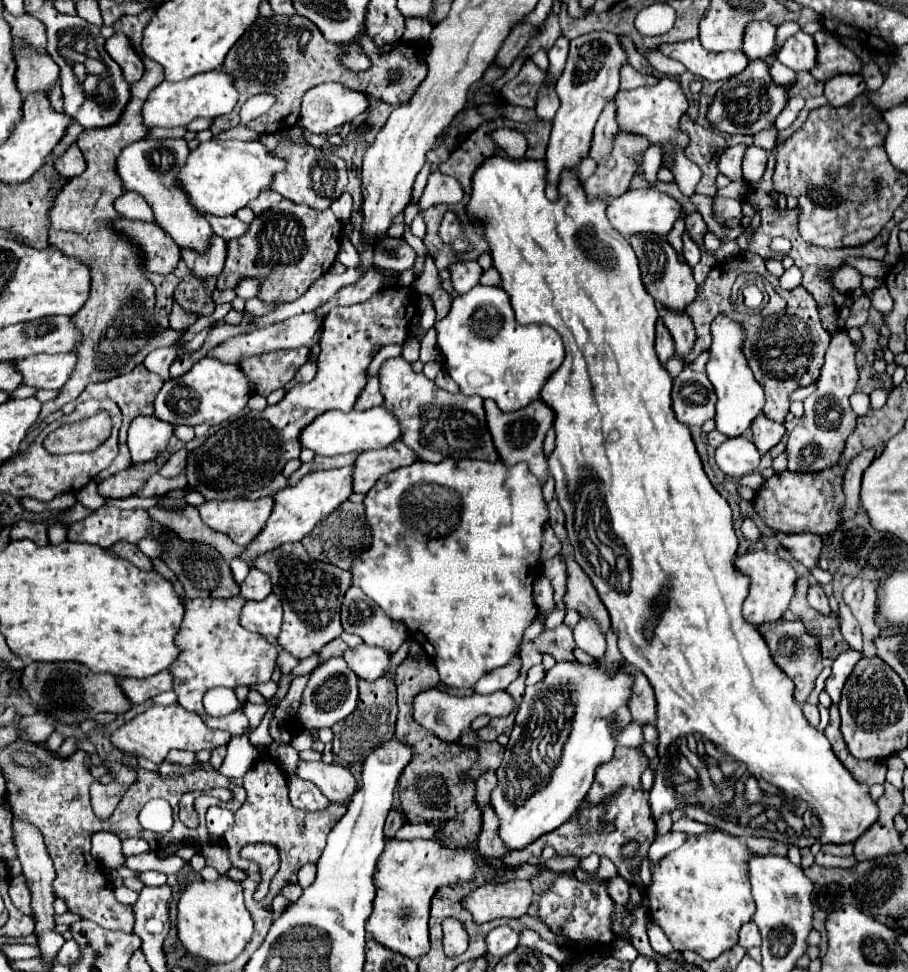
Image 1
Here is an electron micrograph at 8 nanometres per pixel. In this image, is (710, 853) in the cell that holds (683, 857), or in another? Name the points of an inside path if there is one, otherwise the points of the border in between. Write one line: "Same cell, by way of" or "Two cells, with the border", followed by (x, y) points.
Same cell, by way of (703, 863)

